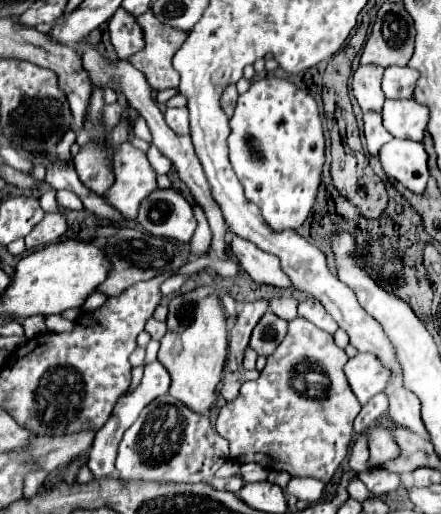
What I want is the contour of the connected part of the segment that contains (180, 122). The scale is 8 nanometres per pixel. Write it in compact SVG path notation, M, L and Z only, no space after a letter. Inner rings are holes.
M167 109L165 111L165 121L179 135L189 133L189 111L187 109Z

